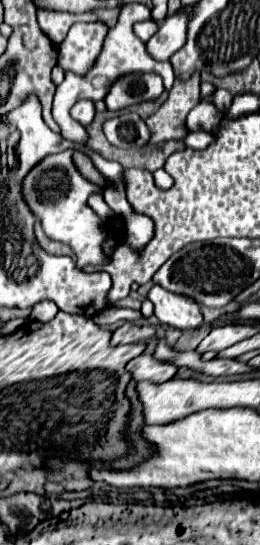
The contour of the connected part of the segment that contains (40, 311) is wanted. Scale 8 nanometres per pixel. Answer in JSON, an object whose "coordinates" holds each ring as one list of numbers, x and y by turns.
{"coordinates":[[42,300,38,306,32,308,30,318,38,320,38,322,48,322,48,320,52,320,56,316,56,312,58,312,56,304,52,304,50,300]]}

